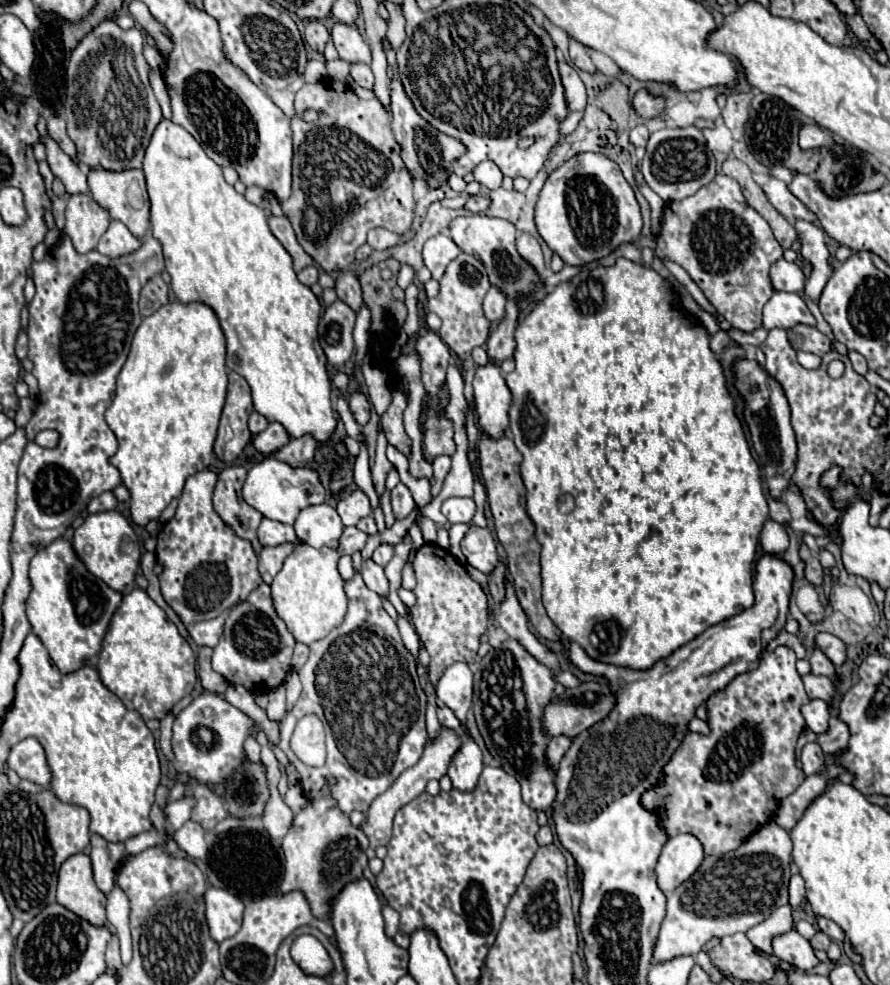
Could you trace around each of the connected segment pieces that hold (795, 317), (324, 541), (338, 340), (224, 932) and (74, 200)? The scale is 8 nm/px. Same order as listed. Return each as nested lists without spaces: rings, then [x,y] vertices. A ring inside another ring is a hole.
[[[776,291],[776,295],[772,295],[772,299],[764,305],[764,329],[792,329],[798,323],[816,325],[816,319],[808,311],[804,299],[798,293]]]
[[[322,503],[322,505],[312,505],[300,511],[294,523],[294,529],[302,543],[308,543],[312,547],[338,549],[344,525],[338,511],[332,505]]]
[[[334,301],[332,305],[328,305],[324,315],[320,317],[318,341],[320,341],[320,347],[324,349],[328,365],[342,367],[352,357],[354,321],[356,321],[356,313],[346,303],[340,303],[340,301]]]
[[[208,887],[204,901],[212,939],[222,943],[224,939],[236,935],[236,931],[242,925],[244,903],[236,895],[220,887]]]
[[[70,195],[66,205],[64,233],[70,235],[76,251],[88,253],[96,249],[96,243],[106,233],[110,221],[112,219],[108,211],[98,205],[90,195]]]

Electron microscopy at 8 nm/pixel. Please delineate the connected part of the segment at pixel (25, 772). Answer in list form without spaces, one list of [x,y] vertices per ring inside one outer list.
[[[26,737],[12,747],[8,757],[8,767],[14,769],[20,779],[28,779],[42,787],[50,787],[52,771],[48,767],[42,745],[34,737]]]

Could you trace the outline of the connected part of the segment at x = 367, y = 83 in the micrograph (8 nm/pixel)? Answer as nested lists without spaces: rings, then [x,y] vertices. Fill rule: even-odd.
[[[352,63],[350,65],[350,75],[358,85],[362,85],[366,89],[372,89],[374,75],[372,75],[372,69],[366,63]]]

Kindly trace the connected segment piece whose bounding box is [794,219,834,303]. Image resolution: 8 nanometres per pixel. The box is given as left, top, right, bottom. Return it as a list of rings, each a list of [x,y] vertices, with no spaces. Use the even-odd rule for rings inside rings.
[[[802,219],[794,221],[794,227],[796,227],[800,241],[802,241],[800,253],[808,263],[812,263],[812,273],[808,277],[804,293],[808,299],[818,303],[822,289],[834,271],[834,267],[830,265],[830,253],[824,243],[824,231],[820,227],[816,227],[814,223],[808,223]]]

